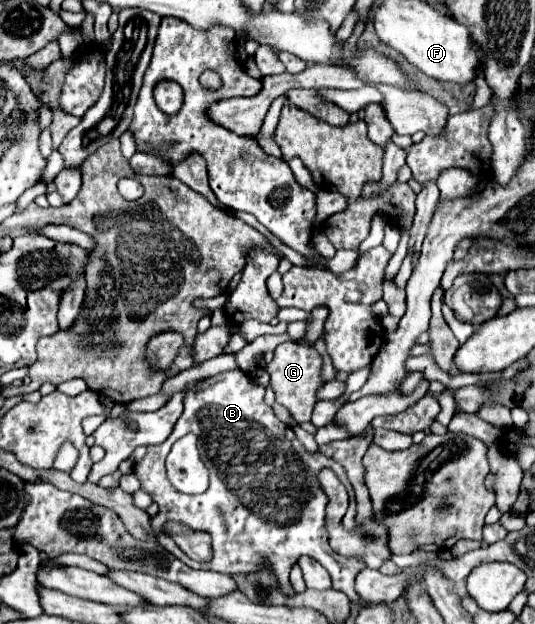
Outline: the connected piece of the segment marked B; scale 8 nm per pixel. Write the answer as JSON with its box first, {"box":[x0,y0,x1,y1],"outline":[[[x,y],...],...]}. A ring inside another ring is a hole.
{"box":[134,370,364,604],"outline":[[[234,370],[234,372],[220,372],[212,378],[206,378],[202,382],[198,382],[194,388],[190,388],[190,392],[184,398],[184,412],[180,416],[180,420],[176,422],[172,434],[156,446],[148,446],[146,448],[146,456],[134,464],[134,474],[140,480],[140,488],[144,492],[148,492],[152,496],[152,500],[158,504],[158,514],[154,518],[150,518],[150,526],[152,532],[156,534],[156,540],[160,546],[164,546],[170,554],[174,554],[178,560],[182,560],[184,564],[188,564],[190,568],[196,570],[214,570],[214,572],[224,572],[224,574],[250,574],[250,572],[260,572],[260,570],[272,570],[276,584],[280,586],[280,590],[284,590],[284,594],[296,594],[288,574],[292,570],[292,566],[298,562],[300,556],[308,556],[316,562],[320,562],[334,584],[334,590],[344,592],[350,602],[354,604],[364,604],[362,598],[356,594],[354,590],[354,578],[356,574],[364,568],[364,564],[356,558],[344,558],[338,556],[330,544],[328,544],[328,530],[326,528],[326,506],[328,506],[328,496],[322,490],[320,482],[318,482],[318,474],[330,468],[334,470],[334,474],[340,478],[340,482],[346,486],[346,490],[350,490],[350,508],[342,520],[342,526],[350,532],[358,530],[356,524],[356,500],[354,500],[354,490],[350,480],[346,478],[344,468],[334,462],[332,458],[326,458],[320,452],[308,452],[300,440],[296,438],[296,434],[292,432],[292,428],[288,428],[284,422],[280,422],[272,408],[264,402],[264,388],[256,386],[244,372]],[[186,434],[196,434],[198,438],[198,450],[200,450],[200,458],[206,464],[206,468],[210,470],[210,488],[200,494],[200,496],[188,496],[178,492],[172,484],[168,484],[166,478],[166,468],[164,468],[164,460],[172,448],[172,444],[176,440],[180,440]],[[168,520],[186,524],[194,530],[206,530],[212,536],[212,548],[214,548],[214,558],[208,564],[196,564],[192,562],[178,546],[176,542],[166,536],[162,532],[164,524]],[[300,522],[300,532],[284,532],[286,526],[292,526]]]}

